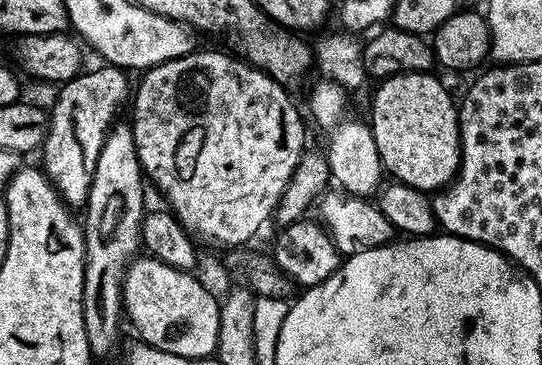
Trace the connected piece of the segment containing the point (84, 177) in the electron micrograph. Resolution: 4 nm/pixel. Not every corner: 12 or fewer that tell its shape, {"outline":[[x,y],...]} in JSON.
{"outline":[[123,68],[57,88],[41,170],[85,208],[106,132],[132,91]]}

